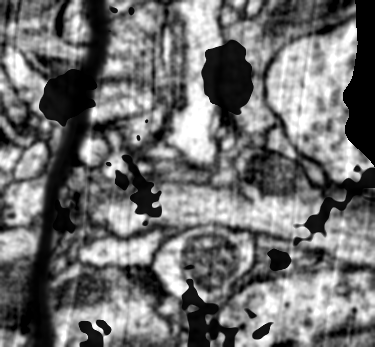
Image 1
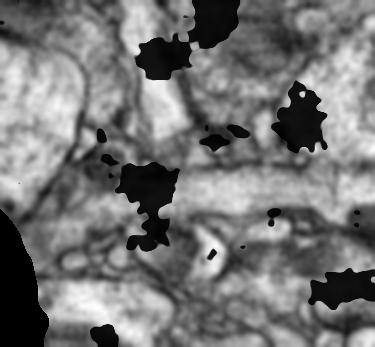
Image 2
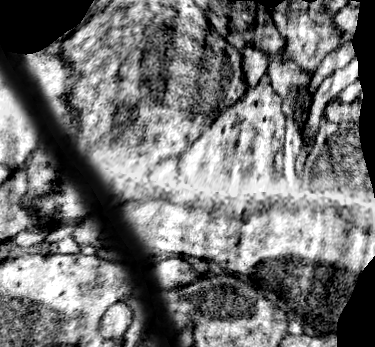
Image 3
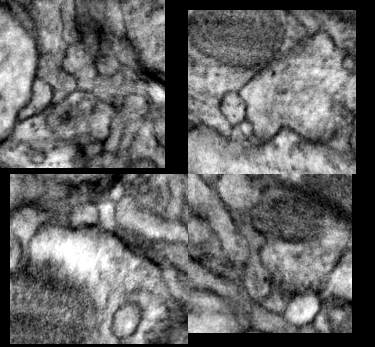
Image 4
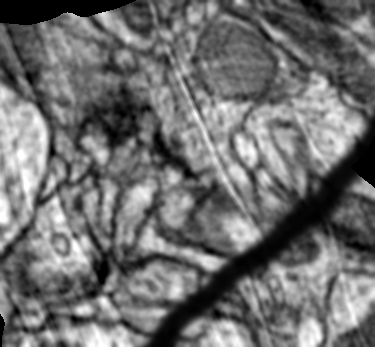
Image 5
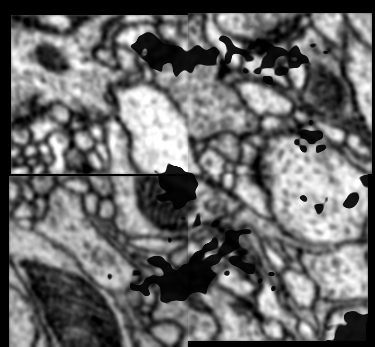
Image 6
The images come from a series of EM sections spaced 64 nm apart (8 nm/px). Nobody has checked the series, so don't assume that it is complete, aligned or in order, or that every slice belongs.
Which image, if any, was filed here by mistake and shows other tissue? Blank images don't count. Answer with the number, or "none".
6

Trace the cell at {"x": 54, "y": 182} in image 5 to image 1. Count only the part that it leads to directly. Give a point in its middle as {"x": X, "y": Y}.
{"x": 276, "y": 142}

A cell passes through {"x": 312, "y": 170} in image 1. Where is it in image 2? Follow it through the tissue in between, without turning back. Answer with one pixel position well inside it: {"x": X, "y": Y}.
{"x": 52, "y": 201}

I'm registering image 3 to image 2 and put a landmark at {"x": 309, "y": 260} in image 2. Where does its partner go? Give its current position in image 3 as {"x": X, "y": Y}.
{"x": 198, "y": 301}

